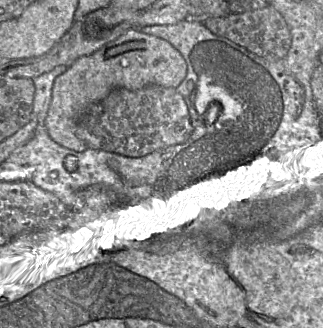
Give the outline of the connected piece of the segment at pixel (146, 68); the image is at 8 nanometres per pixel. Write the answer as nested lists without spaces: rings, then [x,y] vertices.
[[[131,28],[94,53],[78,58],[55,78],[44,121],[45,129],[50,139],[62,148],[85,151],[85,144],[75,134],[76,124],[86,110],[111,90],[136,90],[149,85],[175,89],[186,74],[184,58],[169,42]]]

